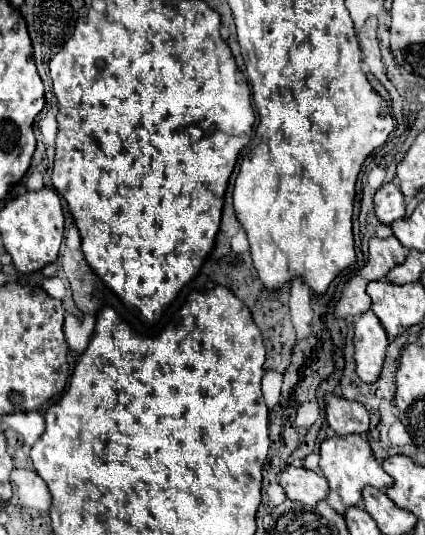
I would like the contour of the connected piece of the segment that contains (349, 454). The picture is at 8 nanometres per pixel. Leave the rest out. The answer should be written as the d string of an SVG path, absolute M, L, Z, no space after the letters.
M331 436L321 444L321 462L319 462L325 478L329 480L329 486L333 492L341 496L341 502L345 508L357 506L361 502L361 494L365 486L373 486L377 490L387 490L393 486L393 478L381 468L381 464L375 460L371 446L367 438L363 436Z

